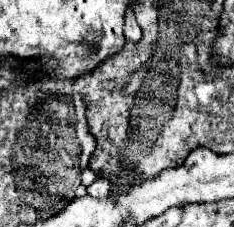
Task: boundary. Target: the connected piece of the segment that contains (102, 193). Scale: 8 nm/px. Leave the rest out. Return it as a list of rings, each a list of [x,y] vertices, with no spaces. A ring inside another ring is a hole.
[[[98,176],[97,179],[87,187],[87,193],[96,198],[105,198],[108,195],[111,183],[108,179]]]

